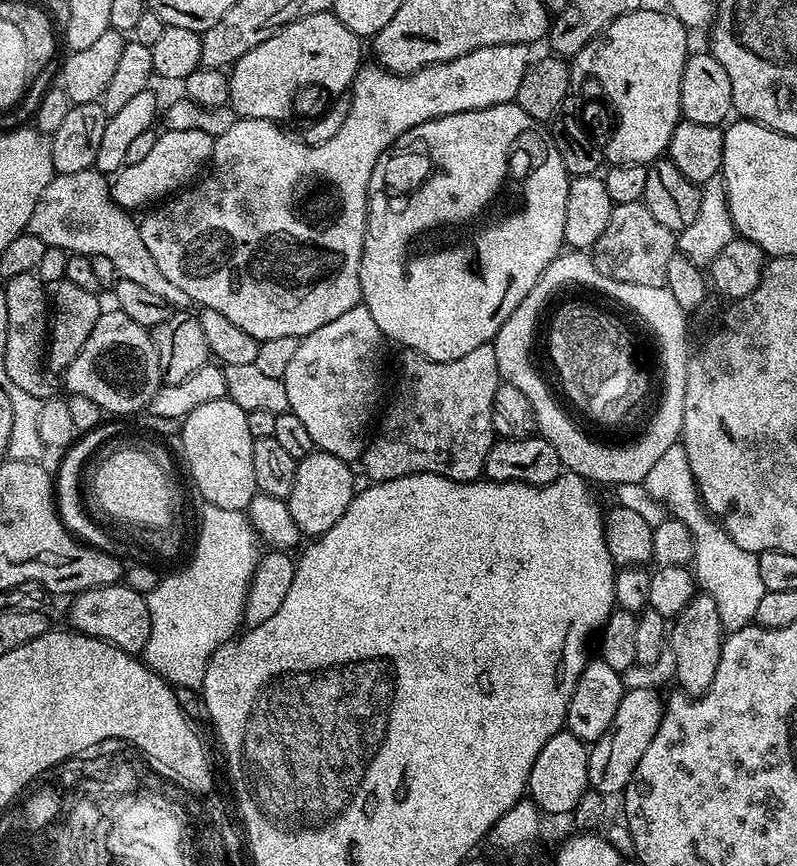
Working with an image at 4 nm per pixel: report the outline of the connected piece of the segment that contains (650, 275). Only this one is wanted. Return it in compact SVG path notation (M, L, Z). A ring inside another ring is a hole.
M626 202L613 207L610 222L606 225L606 230L602 230L602 238L598 238L596 245L590 249L590 255L594 266L598 266L598 270L602 270L602 274L610 278L634 282L638 286L665 286L666 265L670 263L670 258L676 251L678 251L677 237L670 230L666 230L662 222L655 220L654 214L646 210L643 202Z

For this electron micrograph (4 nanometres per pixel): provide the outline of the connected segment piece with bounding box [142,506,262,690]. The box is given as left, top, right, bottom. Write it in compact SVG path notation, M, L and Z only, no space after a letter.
M211 506L200 516L200 537L196 540L196 553L181 572L165 575L158 587L147 593L150 610L150 638L146 642L142 659L163 680L176 688L203 689L206 666L210 658L228 640L237 635L244 620L244 603L248 600L248 588L252 575L260 562L262 548L256 545L258 536L253 531L249 517L244 512L222 510Z

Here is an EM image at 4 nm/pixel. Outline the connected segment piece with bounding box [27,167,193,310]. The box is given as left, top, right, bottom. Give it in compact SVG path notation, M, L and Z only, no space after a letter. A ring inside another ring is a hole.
M95 167L86 170L78 170L78 174L56 174L52 181L42 190L42 198L38 198L38 206L34 206L34 214L30 214L30 222L27 231L34 233L49 249L61 248L64 254L77 256L101 256L110 258L114 262L114 270L121 280L139 282L145 288L149 288L158 298L162 298L168 305L176 310L188 310L193 307L192 299L186 294L186 290L178 290L162 270L150 258L150 250L146 250L146 242L142 242L139 223L134 219L133 213L121 208L115 203L110 187L110 180L103 172L97 172Z

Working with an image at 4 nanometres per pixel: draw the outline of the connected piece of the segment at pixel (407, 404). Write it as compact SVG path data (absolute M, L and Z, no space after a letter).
M491 344L470 350L466 358L438 362L417 352L401 351L400 381L396 397L362 457L364 472L372 482L393 480L419 472L433 472L467 482L484 476L486 454L494 439L492 407L502 377Z

